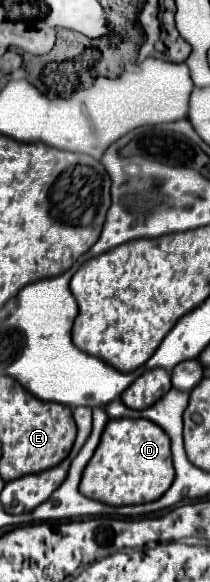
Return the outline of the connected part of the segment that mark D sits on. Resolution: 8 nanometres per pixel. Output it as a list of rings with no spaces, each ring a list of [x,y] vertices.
[[[110,419],[100,445],[84,469],[82,495],[106,505],[138,505],[160,499],[174,481],[168,435],[146,419]]]

